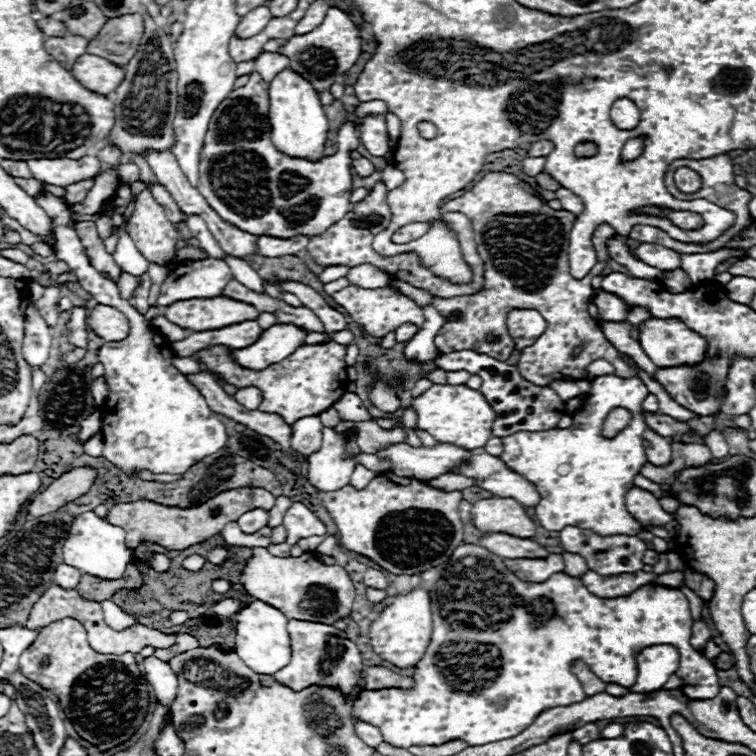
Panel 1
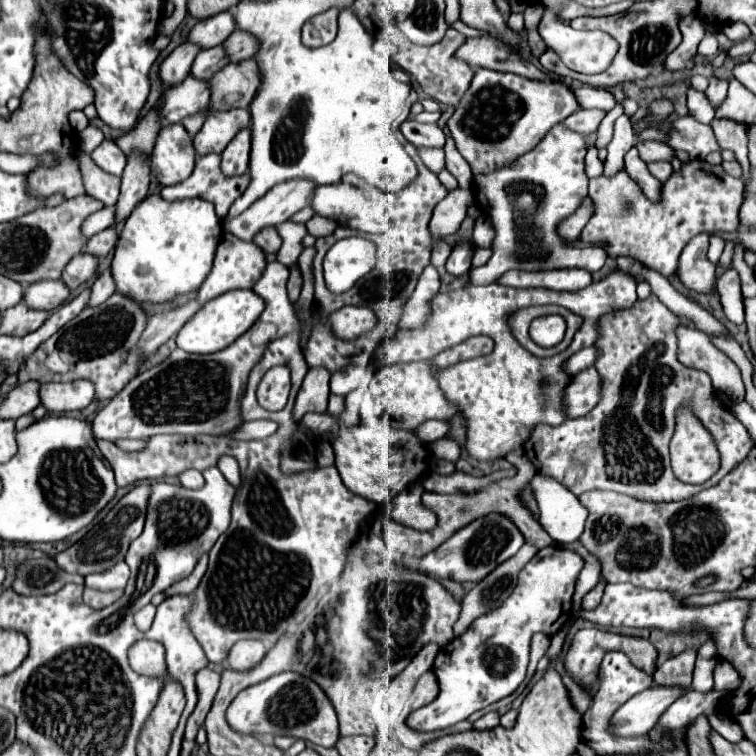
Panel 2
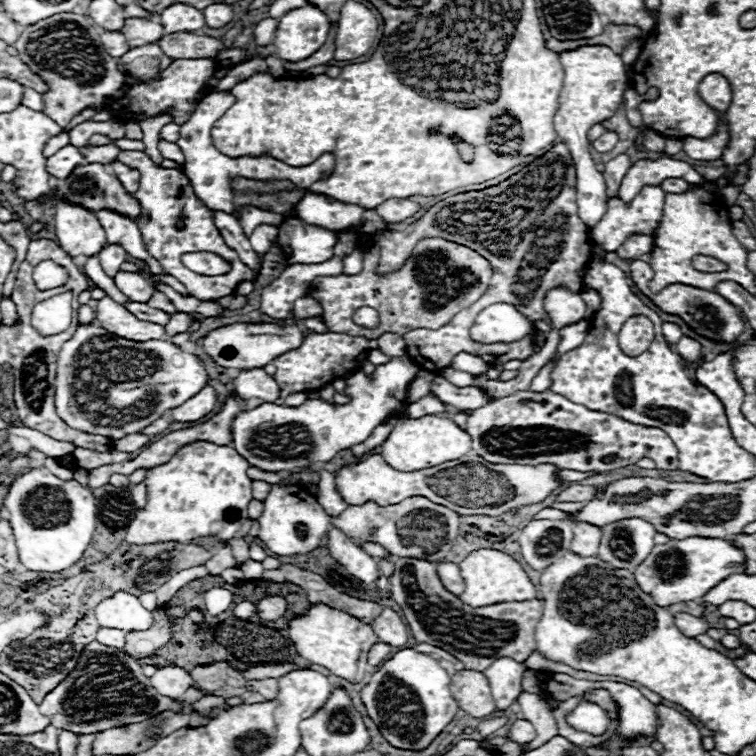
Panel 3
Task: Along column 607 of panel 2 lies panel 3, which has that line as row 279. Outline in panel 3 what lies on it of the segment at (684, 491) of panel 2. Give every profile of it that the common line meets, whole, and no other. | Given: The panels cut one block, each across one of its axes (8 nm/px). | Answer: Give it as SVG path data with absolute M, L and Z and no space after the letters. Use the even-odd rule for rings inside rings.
M424 238L416 244L410 260L404 264L400 272L392 272L386 276L376 274L376 264L380 258L380 250L376 242L368 246L364 252L364 268L356 276L320 276L310 286L310 296L314 296L324 306L322 320L332 332L344 332L364 336L368 340L382 336L384 332L404 334L414 328L440 328L448 324L456 312L474 304L488 288L492 266L486 258L478 252L448 242L444 238ZM370 306L378 312L380 324L376 328L364 328L354 324L352 314L362 308Z

